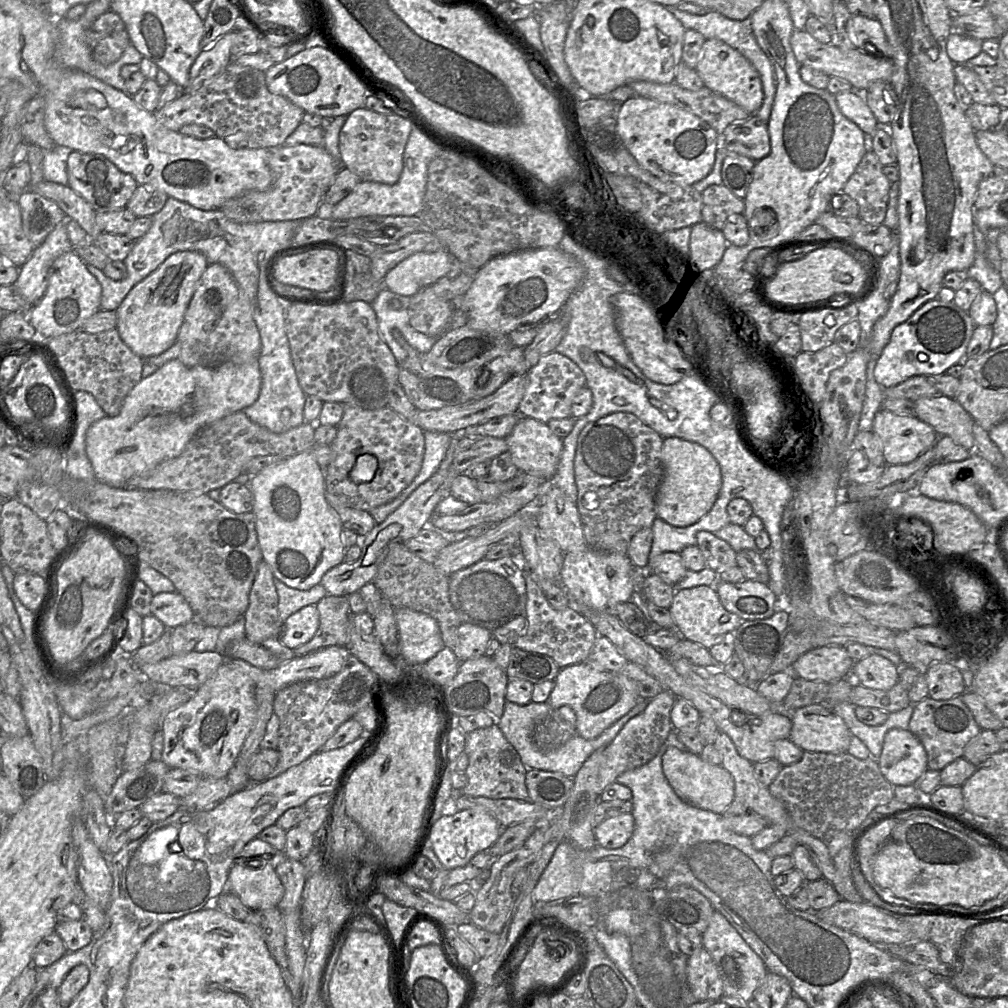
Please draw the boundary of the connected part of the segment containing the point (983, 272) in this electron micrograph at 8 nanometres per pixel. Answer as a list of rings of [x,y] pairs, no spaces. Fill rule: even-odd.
[[[975,222],[973,234],[976,245],[976,258],[973,265],[964,275],[978,281],[982,290],[992,295],[998,288],[1004,285],[1000,270],[996,270],[988,261],[986,257],[987,240],[985,234],[980,231]]]

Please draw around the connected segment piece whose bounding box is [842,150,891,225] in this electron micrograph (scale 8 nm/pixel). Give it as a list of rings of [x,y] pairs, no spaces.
[[[872,150],[865,152],[854,173],[844,185],[842,191],[850,196],[859,206],[858,217],[862,222],[880,225],[886,215],[891,183],[882,172],[881,163]]]

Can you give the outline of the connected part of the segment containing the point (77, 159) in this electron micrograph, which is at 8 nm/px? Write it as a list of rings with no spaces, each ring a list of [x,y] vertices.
[[[82,152],[67,154],[68,186],[84,198],[96,213],[108,213],[126,208],[138,183],[134,178],[120,171],[102,155]]]

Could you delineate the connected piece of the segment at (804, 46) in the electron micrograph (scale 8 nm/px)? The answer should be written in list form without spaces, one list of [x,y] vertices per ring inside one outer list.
[[[794,30],[790,45],[800,66],[819,70],[829,77],[837,77],[849,82],[854,90],[867,90],[875,81],[889,82],[893,72],[893,61],[888,57],[875,57],[858,48],[842,50],[833,43],[821,43],[804,30]]]

